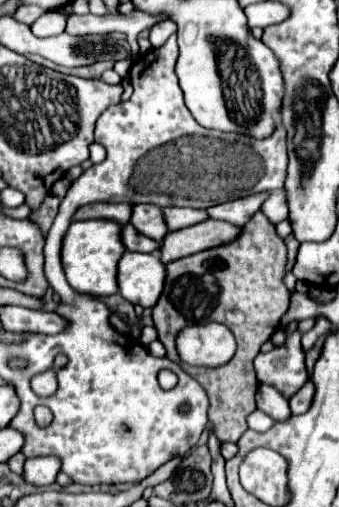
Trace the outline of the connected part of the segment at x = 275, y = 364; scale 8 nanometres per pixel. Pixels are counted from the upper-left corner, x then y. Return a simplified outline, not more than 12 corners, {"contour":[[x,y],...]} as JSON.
{"contour":[[302,332],[286,334],[282,346],[260,352],[254,368],[260,382],[286,398],[308,380]]}

